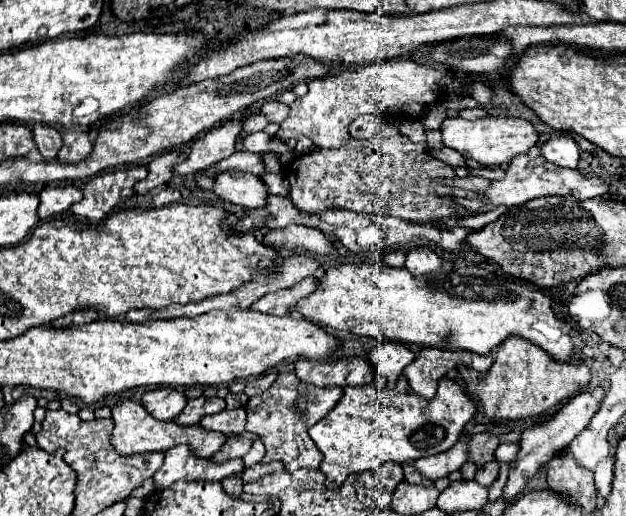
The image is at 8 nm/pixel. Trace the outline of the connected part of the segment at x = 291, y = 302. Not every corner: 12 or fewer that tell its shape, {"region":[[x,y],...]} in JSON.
{"region":[[318,278],[262,296],[250,308],[286,316],[318,288]]}

